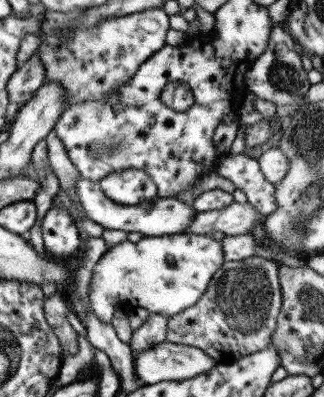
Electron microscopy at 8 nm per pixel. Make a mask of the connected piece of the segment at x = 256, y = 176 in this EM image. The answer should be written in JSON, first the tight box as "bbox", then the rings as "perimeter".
{"bbox":[216,154,276,216],"perimeter":[[[223,154],[218,160],[216,171],[244,192],[247,202],[262,216],[276,210],[275,185],[266,180],[257,159],[244,154]]]}

